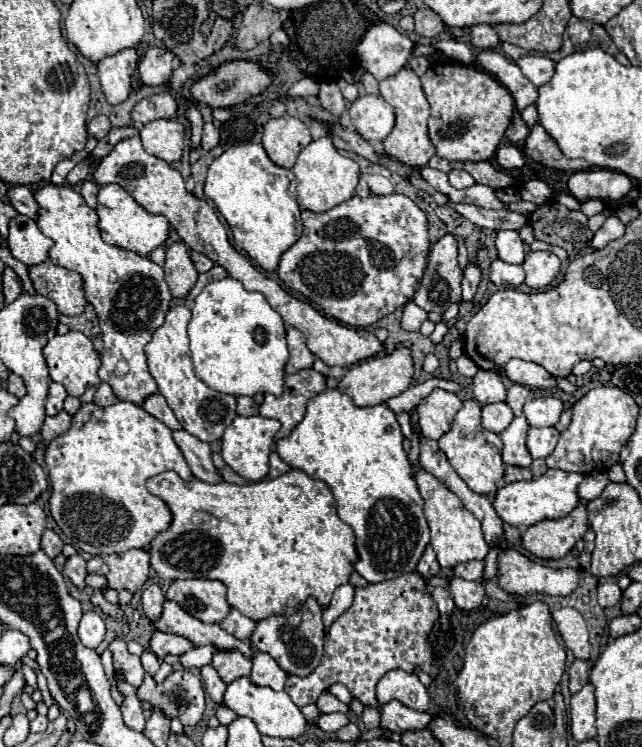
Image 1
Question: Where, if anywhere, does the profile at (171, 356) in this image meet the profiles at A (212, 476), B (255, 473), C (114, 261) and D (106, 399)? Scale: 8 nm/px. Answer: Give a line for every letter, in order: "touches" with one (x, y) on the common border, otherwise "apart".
A: touches (194, 436)
B: touches (226, 427)
C: touches (145, 353)
D: apart

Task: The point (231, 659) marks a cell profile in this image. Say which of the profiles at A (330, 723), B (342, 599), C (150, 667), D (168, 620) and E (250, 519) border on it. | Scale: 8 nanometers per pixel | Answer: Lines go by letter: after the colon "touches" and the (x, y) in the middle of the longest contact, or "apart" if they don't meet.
A: apart
B: apart
C: apart
D: touches (236, 651)
E: apart

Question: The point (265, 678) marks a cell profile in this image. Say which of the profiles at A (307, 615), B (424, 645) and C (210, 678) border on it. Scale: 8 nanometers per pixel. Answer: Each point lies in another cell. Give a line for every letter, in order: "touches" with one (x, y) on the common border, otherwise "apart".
A: touches (274, 660)
B: touches (284, 682)
C: apart

